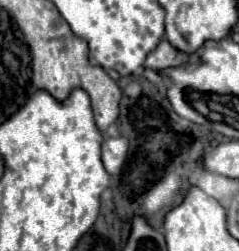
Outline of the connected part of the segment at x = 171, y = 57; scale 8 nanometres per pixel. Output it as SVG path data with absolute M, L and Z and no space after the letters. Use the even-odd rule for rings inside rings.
M163 37L161 41L159 41L159 45L147 55L147 59L145 59L145 67L151 67L151 69L155 69L155 71L159 71L159 69L165 69L165 67L177 67L177 65L181 65L181 61L185 61L185 53L183 51L179 51L177 47L173 47L169 41L167 41L167 37Z

